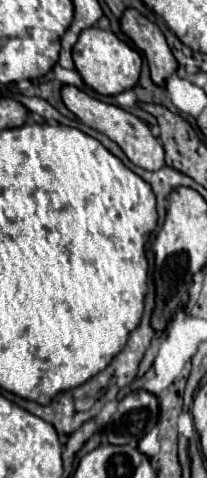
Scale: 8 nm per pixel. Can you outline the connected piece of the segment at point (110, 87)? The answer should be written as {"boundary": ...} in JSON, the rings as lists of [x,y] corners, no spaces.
{"boundary":[[[96,26],[80,32],[80,38],[72,48],[72,58],[74,58],[74,68],[82,76],[84,84],[102,96],[116,96],[124,90],[134,88],[142,66],[142,58],[134,48],[130,48],[114,32],[100,30]]]}

